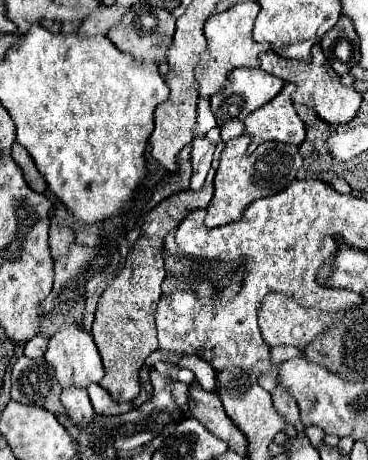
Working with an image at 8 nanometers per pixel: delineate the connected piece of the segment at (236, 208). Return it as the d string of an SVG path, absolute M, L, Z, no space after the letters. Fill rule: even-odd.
M243 135L231 139L221 153L221 163L215 175L215 195L207 207L205 225L219 227L241 219L249 203L283 191L297 177L301 165L303 165L303 157L297 145L265 141L251 155L243 155Z

